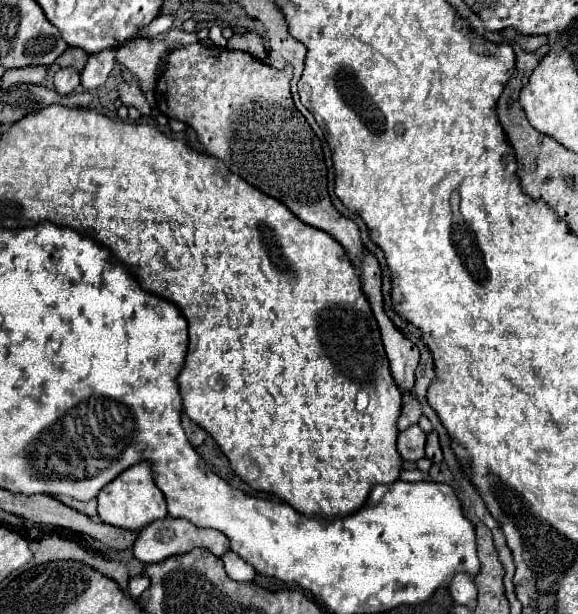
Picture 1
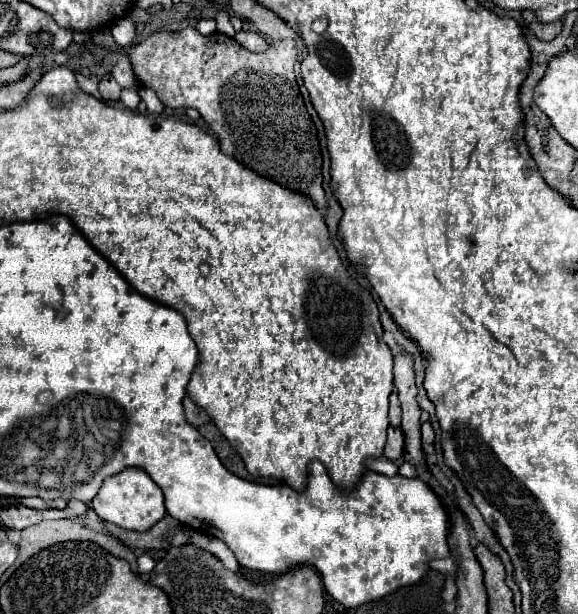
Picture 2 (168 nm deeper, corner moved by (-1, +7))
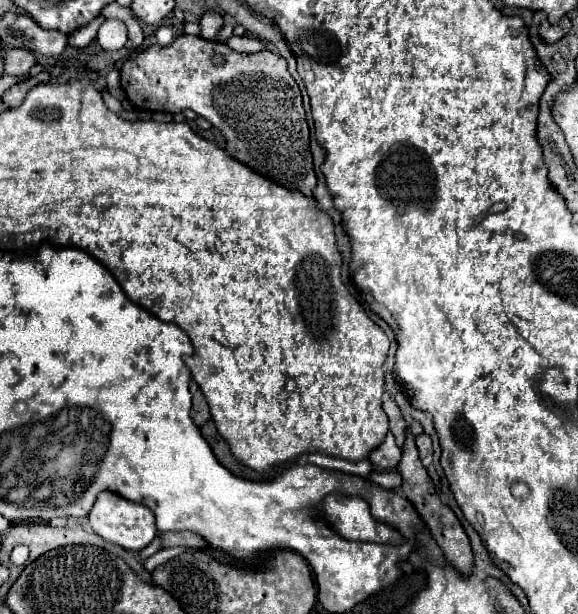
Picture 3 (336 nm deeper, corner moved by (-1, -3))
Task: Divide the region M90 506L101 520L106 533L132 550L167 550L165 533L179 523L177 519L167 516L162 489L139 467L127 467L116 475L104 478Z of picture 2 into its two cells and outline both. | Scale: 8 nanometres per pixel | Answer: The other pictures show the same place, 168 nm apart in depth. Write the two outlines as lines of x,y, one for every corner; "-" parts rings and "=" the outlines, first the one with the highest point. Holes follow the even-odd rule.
127,467
116,475
104,478
90,506
100,520
119,525
123,529
131,529
131,531
148,531
167,516
162,489
152,481
144,469
139,467
=
166,516
154,524
148,531
131,531
131,529
123,529
119,525
114,525
108,521
101,520
102,527
106,533
116,537
125,547
132,550
167,550
168,544
164,540
165,533
170,528
177,527
178,520
173,517

